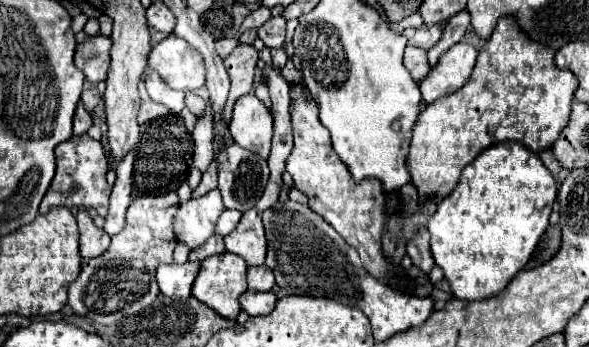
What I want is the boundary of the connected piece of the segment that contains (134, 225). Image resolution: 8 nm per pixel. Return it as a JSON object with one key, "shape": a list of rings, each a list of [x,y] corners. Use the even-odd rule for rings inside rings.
{"shape":[[[165,192],[157,196],[139,196],[131,200],[127,208],[125,228],[111,236],[111,246],[91,260],[83,260],[83,270],[79,278],[69,286],[67,304],[73,312],[93,324],[115,324],[141,308],[147,308],[157,296],[155,270],[163,262],[173,262],[173,248],[177,244],[173,234],[173,218],[179,208],[177,192]],[[133,264],[143,264],[143,280],[137,280]],[[141,286],[145,288],[141,290]]]}

